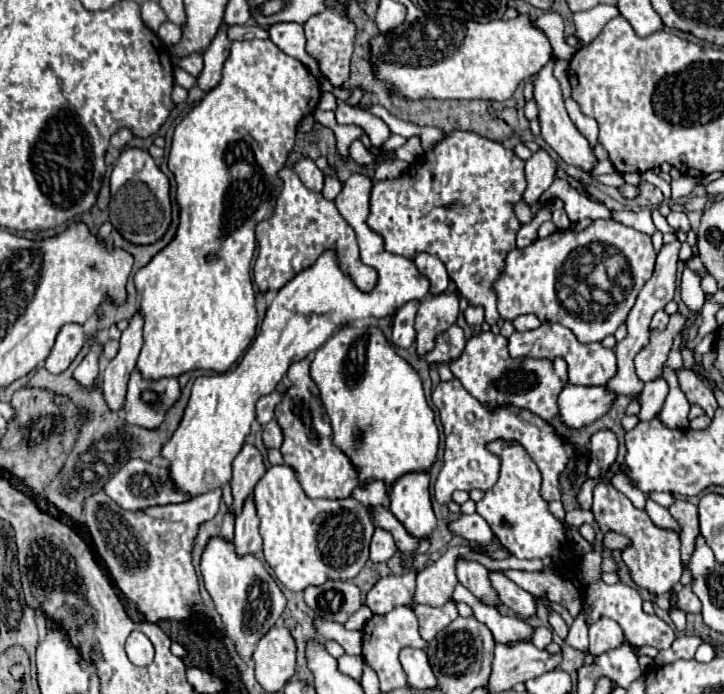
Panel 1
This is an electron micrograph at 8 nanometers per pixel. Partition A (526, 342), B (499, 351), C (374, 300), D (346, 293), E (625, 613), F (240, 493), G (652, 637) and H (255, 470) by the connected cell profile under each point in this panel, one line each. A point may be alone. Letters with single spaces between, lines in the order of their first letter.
A
B
C D
E G
F H

